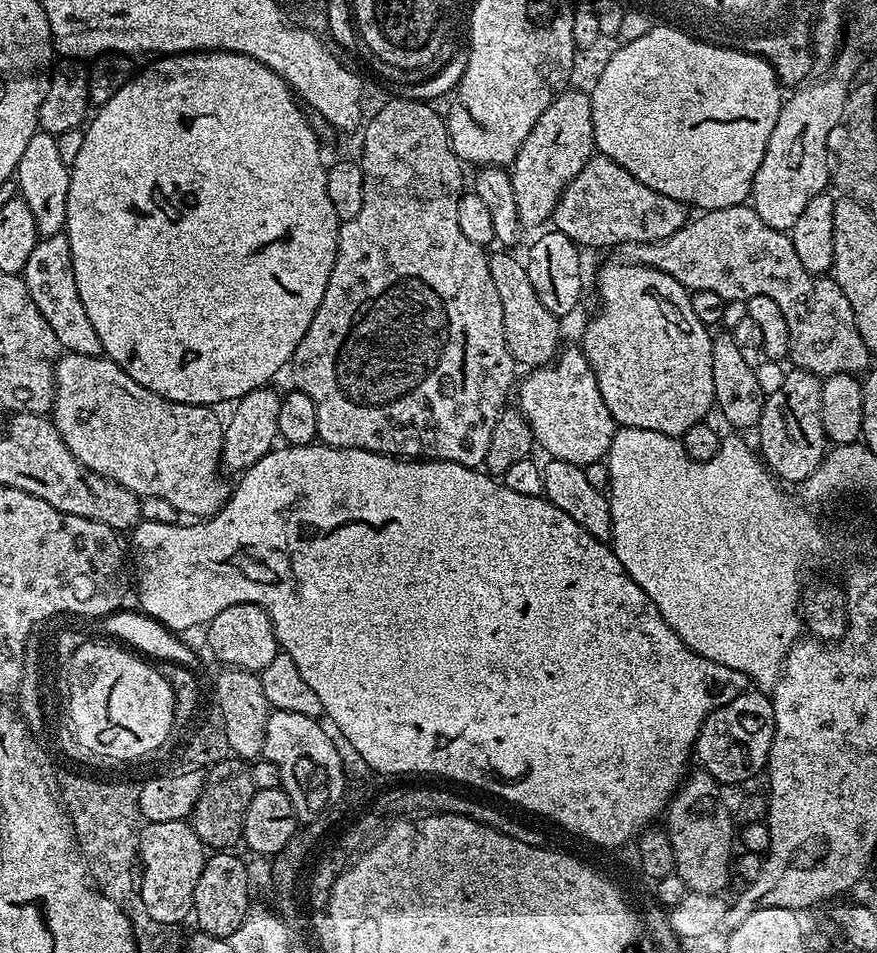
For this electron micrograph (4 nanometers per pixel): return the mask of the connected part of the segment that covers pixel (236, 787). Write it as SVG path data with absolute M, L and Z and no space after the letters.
M229 756L209 765L205 773L202 792L190 817L192 829L199 840L212 850L230 850L239 845L243 837L244 816L255 788L250 779L248 764L239 757Z

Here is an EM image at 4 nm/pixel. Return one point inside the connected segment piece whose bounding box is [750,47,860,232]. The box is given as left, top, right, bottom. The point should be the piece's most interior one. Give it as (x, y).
(796, 167)

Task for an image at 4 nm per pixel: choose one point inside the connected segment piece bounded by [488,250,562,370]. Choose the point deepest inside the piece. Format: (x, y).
(532, 334)

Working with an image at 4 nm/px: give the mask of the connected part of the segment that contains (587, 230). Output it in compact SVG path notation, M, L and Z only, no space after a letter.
M594 154L565 186L552 212L551 223L555 231L566 234L581 249L615 249L621 244L657 244L670 238L685 224L684 212L686 205L682 202L666 198L666 194L658 194L650 186L642 186L618 162Z

